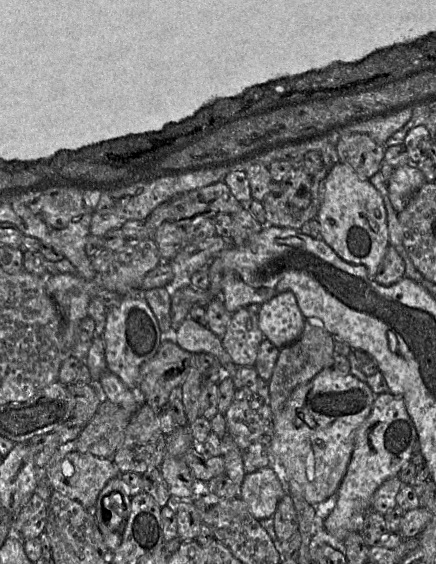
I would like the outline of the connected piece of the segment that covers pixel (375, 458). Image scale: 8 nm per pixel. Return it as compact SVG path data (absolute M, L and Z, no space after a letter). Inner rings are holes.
M390 392L377 395L370 415L355 436L352 459L338 488L335 507L324 520L324 528L330 535L344 541L350 532L360 531L375 491L410 462L416 443L416 428L404 399Z

